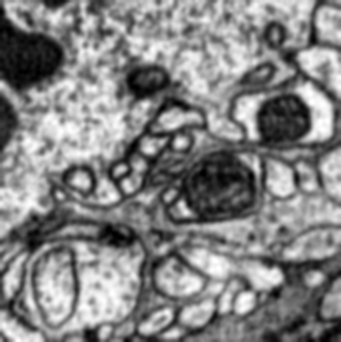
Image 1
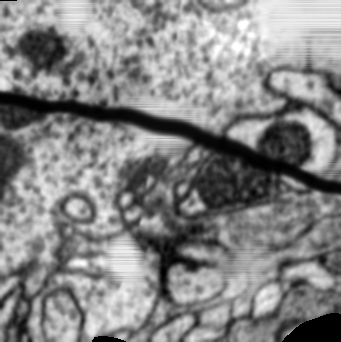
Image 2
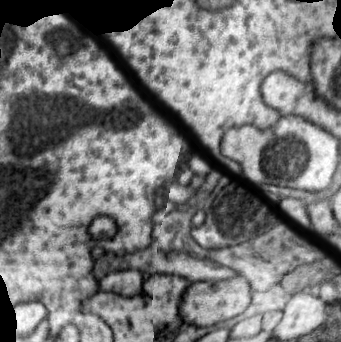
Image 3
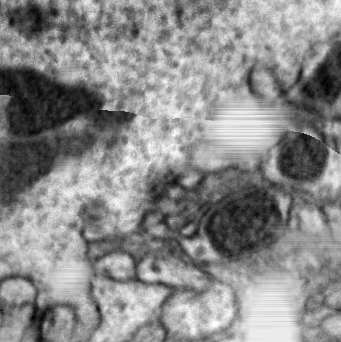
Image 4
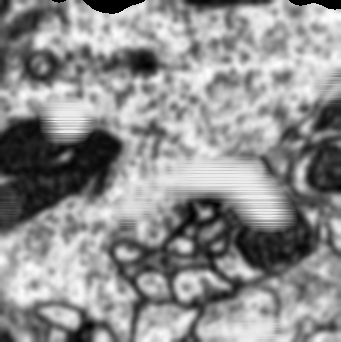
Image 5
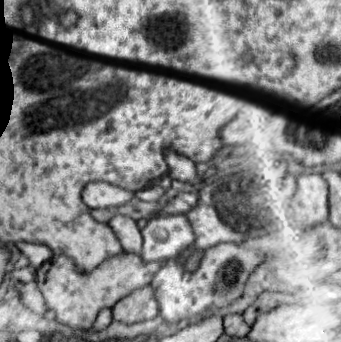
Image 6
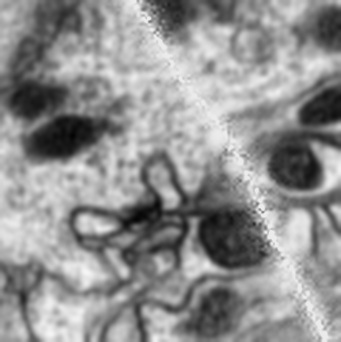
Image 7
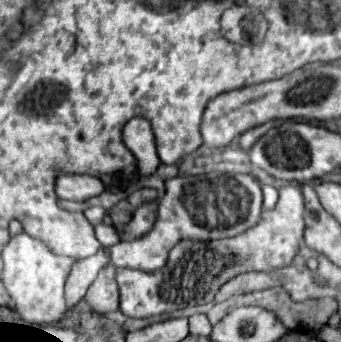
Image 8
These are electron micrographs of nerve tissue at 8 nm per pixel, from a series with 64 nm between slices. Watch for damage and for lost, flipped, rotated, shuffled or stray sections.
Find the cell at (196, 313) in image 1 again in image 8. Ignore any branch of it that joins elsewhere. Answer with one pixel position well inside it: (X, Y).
(199, 326)

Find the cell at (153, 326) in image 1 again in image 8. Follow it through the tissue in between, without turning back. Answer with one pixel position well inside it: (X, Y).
(162, 336)

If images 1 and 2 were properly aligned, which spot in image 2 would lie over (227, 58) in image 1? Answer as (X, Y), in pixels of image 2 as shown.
(222, 86)

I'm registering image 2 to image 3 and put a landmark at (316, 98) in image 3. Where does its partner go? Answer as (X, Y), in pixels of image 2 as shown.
(320, 96)

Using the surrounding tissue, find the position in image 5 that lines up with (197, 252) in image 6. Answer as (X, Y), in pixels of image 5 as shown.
(231, 299)

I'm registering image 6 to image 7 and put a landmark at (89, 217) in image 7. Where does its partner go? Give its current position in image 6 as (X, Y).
(100, 189)

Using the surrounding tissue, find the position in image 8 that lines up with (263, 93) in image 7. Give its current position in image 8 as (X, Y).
(252, 73)

